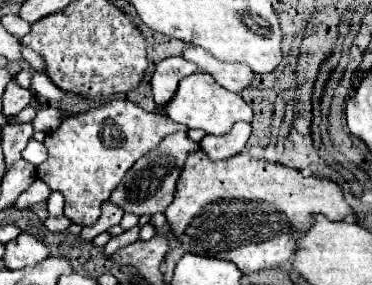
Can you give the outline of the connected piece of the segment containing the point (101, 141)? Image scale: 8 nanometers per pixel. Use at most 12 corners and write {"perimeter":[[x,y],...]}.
{"perimeter":[[128,100],[66,118],[36,174],[92,226],[132,164],[186,128]]}

